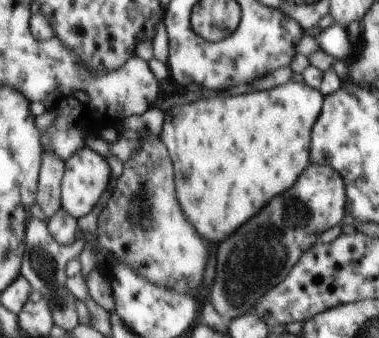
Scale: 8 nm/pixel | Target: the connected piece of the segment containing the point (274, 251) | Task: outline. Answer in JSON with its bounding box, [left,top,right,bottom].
[211,164,345,320]

